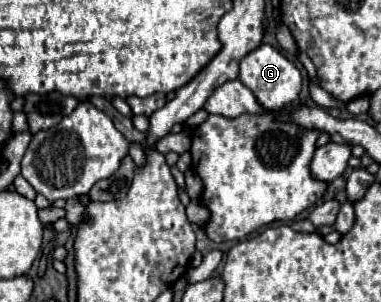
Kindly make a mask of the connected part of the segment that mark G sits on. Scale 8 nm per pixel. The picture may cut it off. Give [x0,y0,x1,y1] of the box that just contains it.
[238,45,302,111]

